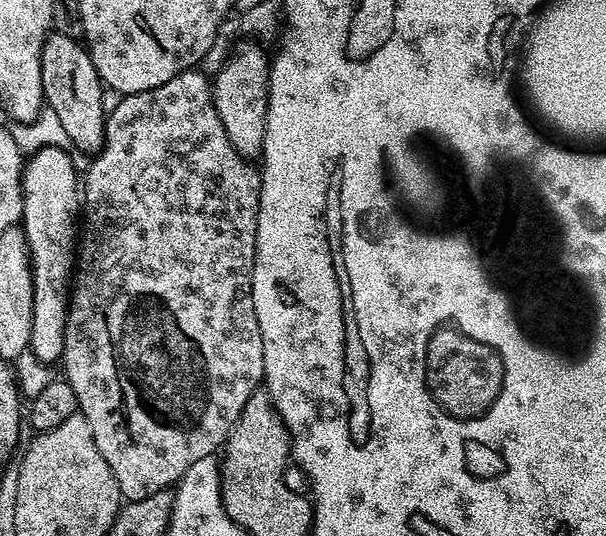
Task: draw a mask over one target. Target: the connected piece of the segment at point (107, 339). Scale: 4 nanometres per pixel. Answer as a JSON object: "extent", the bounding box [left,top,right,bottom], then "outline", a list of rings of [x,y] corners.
{"extent":[61,69,265,503],"outline":[[[192,69],[182,71],[173,81],[165,81],[165,85],[157,85],[157,89],[149,89],[145,93],[125,95],[119,103],[106,116],[105,130],[103,133],[103,148],[90,160],[89,166],[82,176],[81,183],[81,238],[77,243],[77,262],[73,272],[73,286],[71,298],[67,309],[67,324],[65,325],[65,337],[63,338],[63,358],[61,360],[62,374],[67,384],[77,393],[79,402],[78,414],[89,421],[89,429],[93,429],[93,441],[97,441],[97,449],[101,449],[101,457],[109,461],[109,469],[113,469],[113,477],[119,486],[120,496],[124,500],[136,503],[145,497],[149,497],[158,491],[174,488],[180,477],[187,472],[189,465],[201,461],[205,457],[215,455],[226,444],[233,425],[241,417],[241,409],[245,409],[245,401],[254,391],[260,390],[263,383],[263,370],[265,369],[265,353],[261,341],[261,325],[257,325],[257,313],[253,309],[253,265],[255,264],[255,246],[257,245],[257,217],[259,216],[259,190],[263,184],[263,176],[260,168],[254,162],[248,161],[233,149],[229,137],[225,133],[225,125],[221,125],[221,117],[217,117],[215,102],[211,96],[212,80],[202,70]]]}

